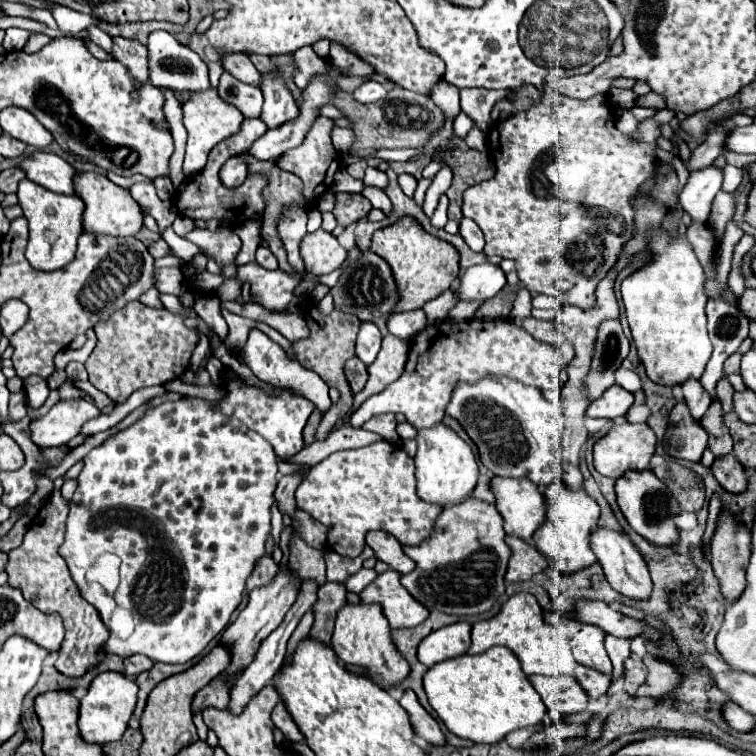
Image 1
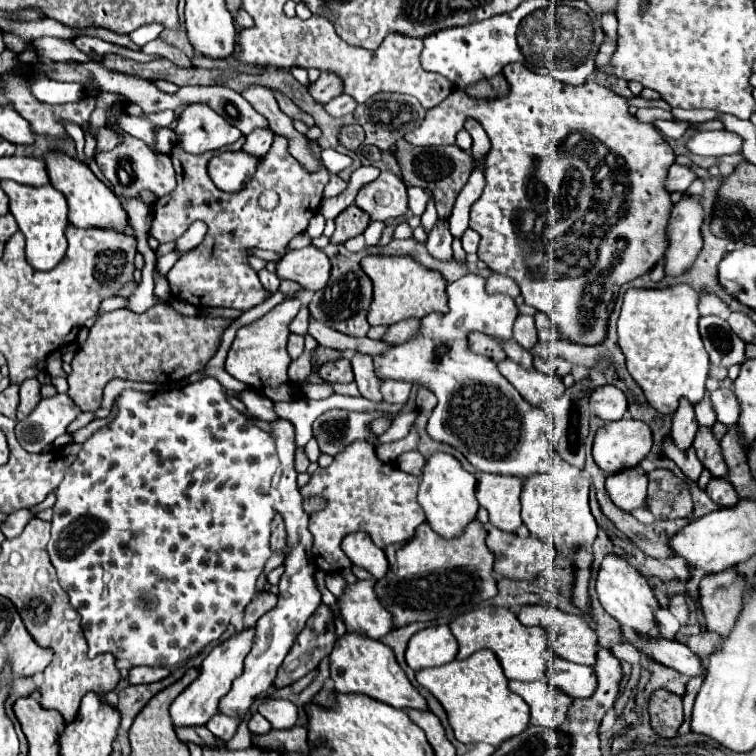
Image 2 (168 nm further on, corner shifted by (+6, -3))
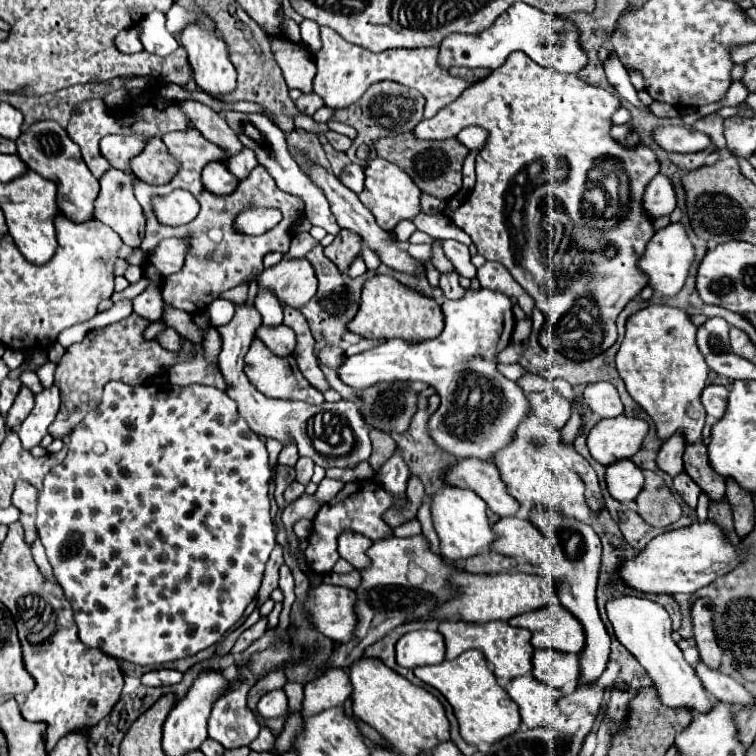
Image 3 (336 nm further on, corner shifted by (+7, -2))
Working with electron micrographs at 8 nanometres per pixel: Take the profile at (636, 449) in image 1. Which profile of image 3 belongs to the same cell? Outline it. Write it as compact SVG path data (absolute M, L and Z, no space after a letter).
M617 416L599 420L587 436L587 446L599 464L611 466L617 460L635 456L641 450L647 430L649 424L639 418Z

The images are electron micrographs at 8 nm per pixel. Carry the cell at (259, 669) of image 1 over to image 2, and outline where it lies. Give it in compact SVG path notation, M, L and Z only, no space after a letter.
M216 713L216 719L210 719L210 723L206 725L208 727L208 731L216 737L216 739L220 739L220 741L230 741L232 739L232 735L236 733L236 729L238 729L238 723L234 723L234 719L226 719L224 715L218 715Z

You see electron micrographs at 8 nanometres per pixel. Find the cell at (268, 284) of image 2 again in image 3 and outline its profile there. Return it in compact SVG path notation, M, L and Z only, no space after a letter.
M259 288L257 296L255 296L255 308L263 316L263 324L265 326L277 326L277 324L283 322L281 302L277 300L277 296L271 290Z

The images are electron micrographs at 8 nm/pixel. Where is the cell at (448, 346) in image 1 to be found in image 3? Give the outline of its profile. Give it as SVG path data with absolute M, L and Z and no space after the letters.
M555 388L545 392L531 392L527 394L527 400L531 404L533 414L539 414L555 430L561 430L571 416L569 402Z

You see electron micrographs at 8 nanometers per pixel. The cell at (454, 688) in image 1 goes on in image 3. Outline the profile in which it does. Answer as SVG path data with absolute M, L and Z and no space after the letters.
M467 650L455 660L445 660L437 666L421 666L413 672L421 682L437 688L453 706L455 718L459 722L459 732L467 744L495 744L497 740L519 730L521 718L517 714L517 706L499 686L497 676L479 650Z

